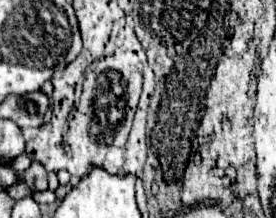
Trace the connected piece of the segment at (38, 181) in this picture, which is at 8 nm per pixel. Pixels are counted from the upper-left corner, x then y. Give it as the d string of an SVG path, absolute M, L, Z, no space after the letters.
M32 161L32 165L26 169L26 175L24 175L28 187L30 189L40 189L40 191L48 189L46 177L48 177L48 173L46 173L46 169L38 161Z

